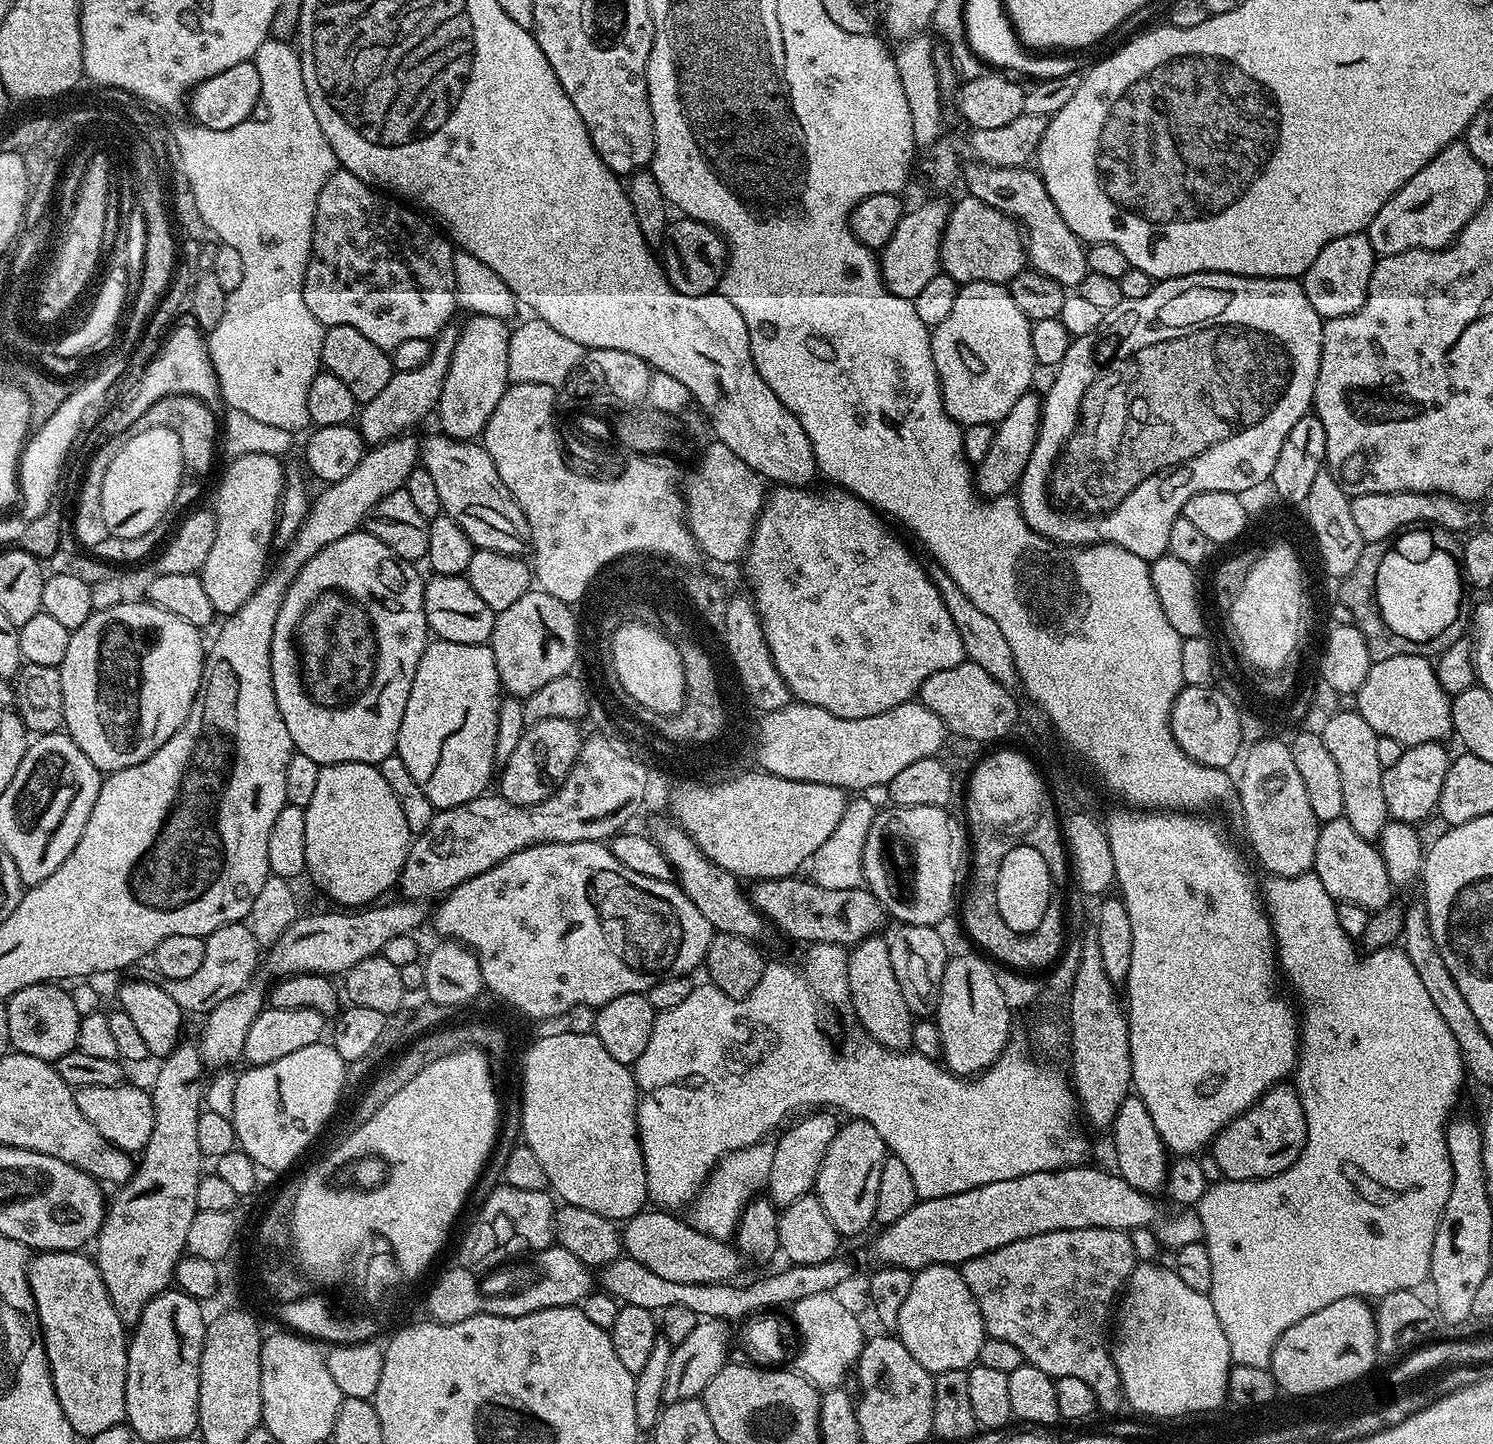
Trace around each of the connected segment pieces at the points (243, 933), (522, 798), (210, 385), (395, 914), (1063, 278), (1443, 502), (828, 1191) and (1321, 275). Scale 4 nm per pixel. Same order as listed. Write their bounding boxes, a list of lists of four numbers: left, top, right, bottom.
[[162,922,262,1014],[498,720,580,804],[100,323,225,438],[266,899,425,978],[962,163,1088,290],[1350,492,1468,544],[814,1118,886,1237],[1302,232,1377,320]]

